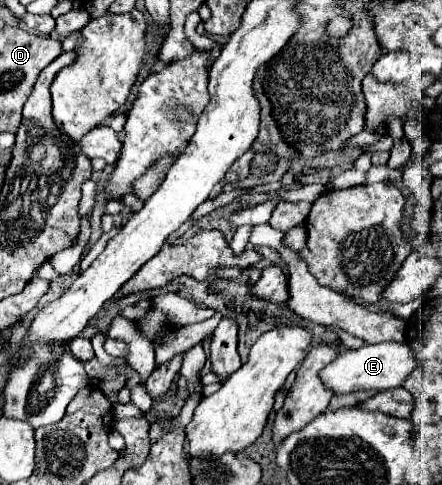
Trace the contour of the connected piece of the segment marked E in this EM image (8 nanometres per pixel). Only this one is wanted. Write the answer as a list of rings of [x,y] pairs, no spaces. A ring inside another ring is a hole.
[[[383,342],[383,344],[363,344],[357,350],[345,350],[339,352],[333,362],[329,362],[321,372],[319,378],[327,390],[331,390],[335,396],[349,394],[357,390],[387,390],[401,386],[407,374],[415,370],[415,356],[411,354],[411,346],[405,342]]]

